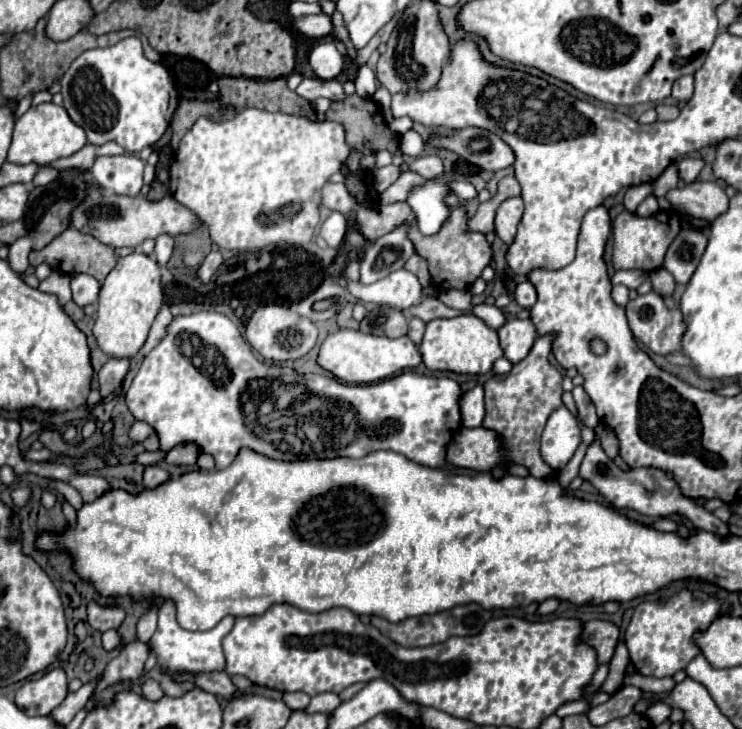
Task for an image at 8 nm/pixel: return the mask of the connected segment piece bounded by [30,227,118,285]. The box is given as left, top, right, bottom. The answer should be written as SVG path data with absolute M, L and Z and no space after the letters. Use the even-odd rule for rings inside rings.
M74 227L66 229L62 235L58 235L48 247L40 249L40 251L32 251L30 253L30 265L40 265L40 263L48 263L54 271L66 273L66 275L78 275L78 273L88 273L92 275L100 285L106 279L106 275L114 269L118 257L114 255L114 247L100 243L96 237L82 233Z

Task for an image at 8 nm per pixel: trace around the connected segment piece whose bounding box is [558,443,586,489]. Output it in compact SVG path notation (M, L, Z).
M582 443L582 445L578 447L578 451L574 453L574 457L568 461L568 465L558 473L558 483L560 483L564 489L566 489L566 487L572 483L572 479L578 475L578 467L580 467L584 455L586 455L586 445Z

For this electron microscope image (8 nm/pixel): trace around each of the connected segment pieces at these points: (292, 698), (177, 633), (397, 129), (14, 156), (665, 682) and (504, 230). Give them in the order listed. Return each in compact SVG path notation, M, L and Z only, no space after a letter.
M286 693L282 699L290 709L306 709L310 703L310 697L304 693Z
M166 599L158 609L158 627L156 633L150 637L150 649L156 653L158 669L166 675L204 675L212 671L224 671L226 659L222 653L222 639L234 627L234 617L224 617L214 629L210 631L186 631L176 621L176 607L172 599Z
M400 117L400 119L394 119L388 127L390 127L394 133L404 135L406 131L410 131L410 129L412 129L412 119L408 119L408 117Z
M40 103L40 105L30 107L22 117L16 119L12 145L8 151L8 161L16 165L28 165L28 163L50 165L56 159L74 155L84 145L86 145L84 131L80 131L80 127L76 127L76 123L68 119L68 113L64 111L64 107L54 105L54 103Z
M634 673L630 677L624 677L624 683L626 685L636 685L640 687L644 693L668 693L676 683L672 677L664 677L664 679L658 679L658 677L646 677L646 675L640 675L640 673Z
M520 197L516 199L506 199L496 213L496 235L504 241L506 247L510 247L514 243L516 237L516 227L522 219L522 211L524 211L524 203Z

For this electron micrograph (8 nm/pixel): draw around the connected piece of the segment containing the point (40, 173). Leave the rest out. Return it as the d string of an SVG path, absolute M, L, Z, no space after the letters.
M40 167L40 169L36 171L32 183L34 183L36 187L38 187L38 185L48 185L48 183L52 183L52 181L56 179L56 175L58 175L58 171L56 171L54 167Z

